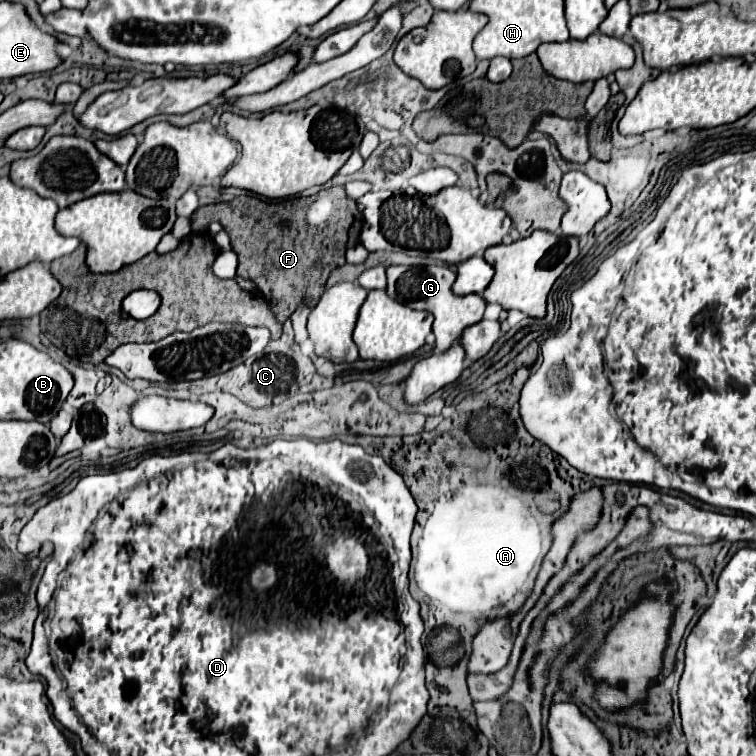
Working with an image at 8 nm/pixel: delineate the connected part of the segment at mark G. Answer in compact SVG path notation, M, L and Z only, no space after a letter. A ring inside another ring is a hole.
M391 265L387 267L387 295L395 301L409 305L411 309L425 309L433 313L433 335L435 335L435 349L447 351L463 333L465 327L475 325L479 319L483 319L485 301L481 295L465 295L459 297L451 291L451 285L455 281L455 273L447 269L445 265L429 265L429 267L405 267L405 265Z

